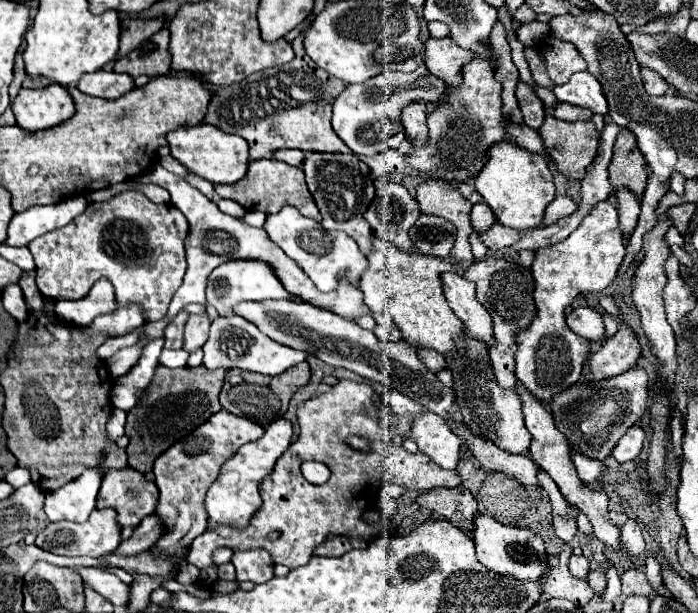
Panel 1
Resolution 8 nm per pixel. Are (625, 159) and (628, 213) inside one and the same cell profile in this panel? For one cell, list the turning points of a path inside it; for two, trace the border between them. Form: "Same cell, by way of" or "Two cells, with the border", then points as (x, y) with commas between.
Two cells, with the border (614, 192), (617, 192), (621, 187), (628, 187), (631, 191), (635, 192), (635, 195), (638, 195), (640, 198)

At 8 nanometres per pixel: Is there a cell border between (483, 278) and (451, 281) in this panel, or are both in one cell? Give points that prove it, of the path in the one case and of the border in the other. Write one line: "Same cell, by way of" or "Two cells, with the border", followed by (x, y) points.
Two cells, with the border (462, 273), (462, 276), (467, 281), (475, 283), (477, 301), (485, 307), (492, 317), (496, 343), (495, 346), (488, 348)

